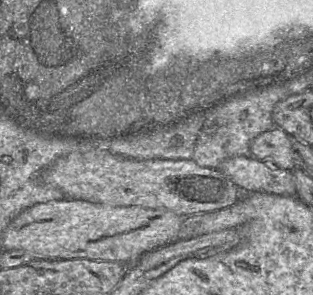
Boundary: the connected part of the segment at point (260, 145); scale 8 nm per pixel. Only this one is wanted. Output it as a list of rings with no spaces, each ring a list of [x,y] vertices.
[[[274,126],[253,139],[250,155],[269,165],[292,171],[296,168],[291,137]]]

